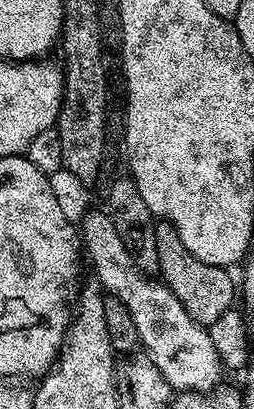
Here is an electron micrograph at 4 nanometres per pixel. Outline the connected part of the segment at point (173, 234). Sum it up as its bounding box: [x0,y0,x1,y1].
[154,222,238,327]

